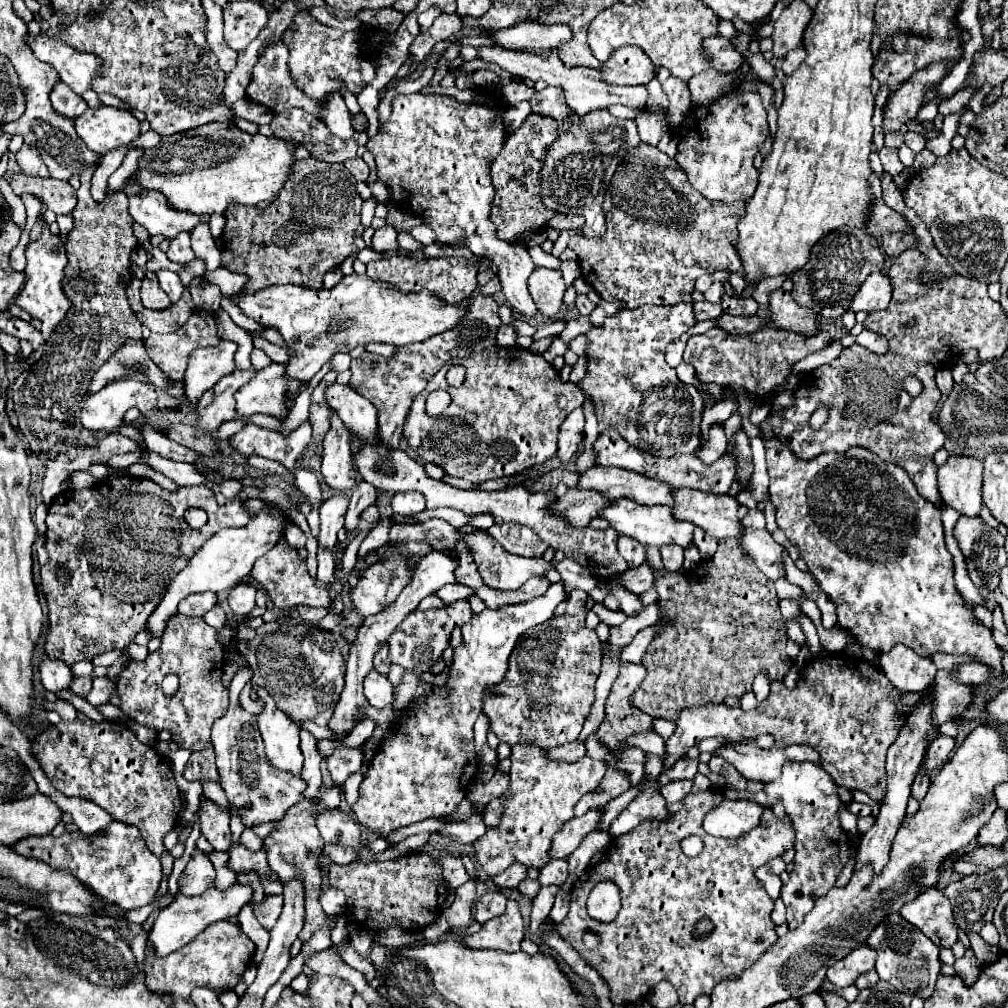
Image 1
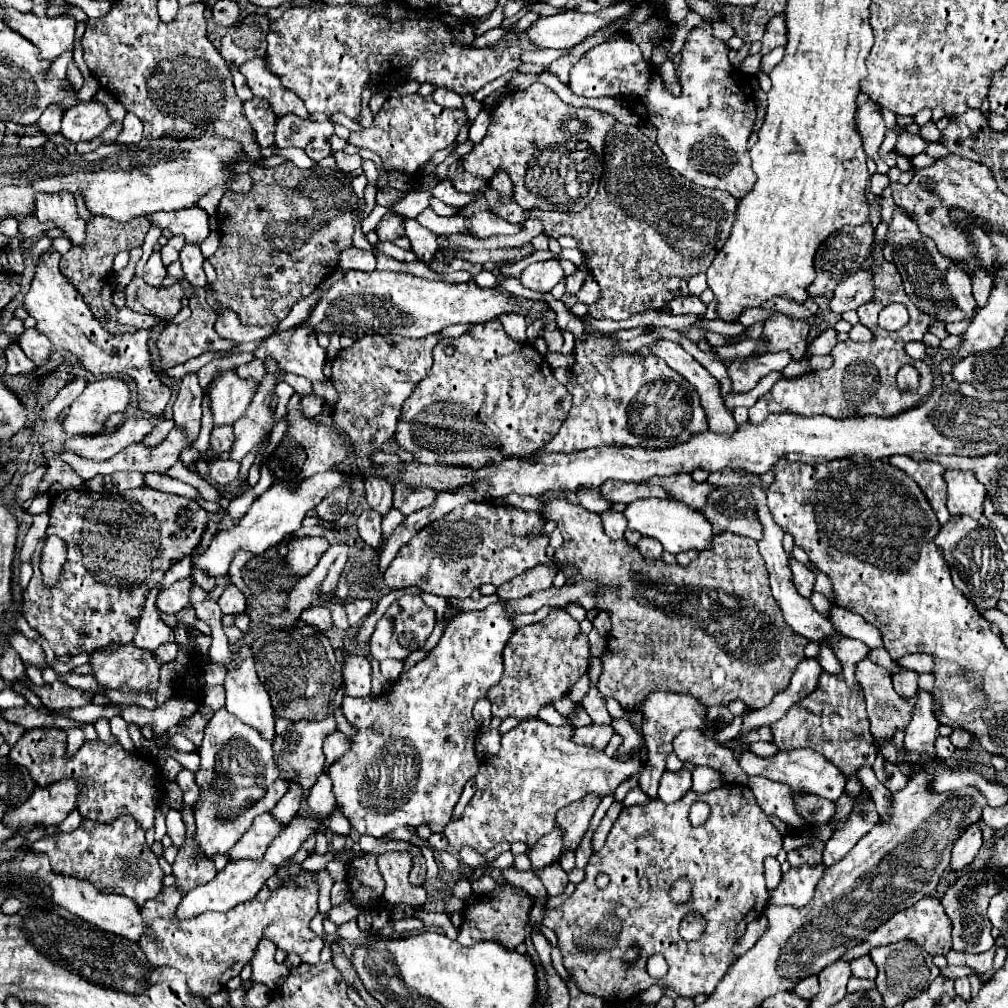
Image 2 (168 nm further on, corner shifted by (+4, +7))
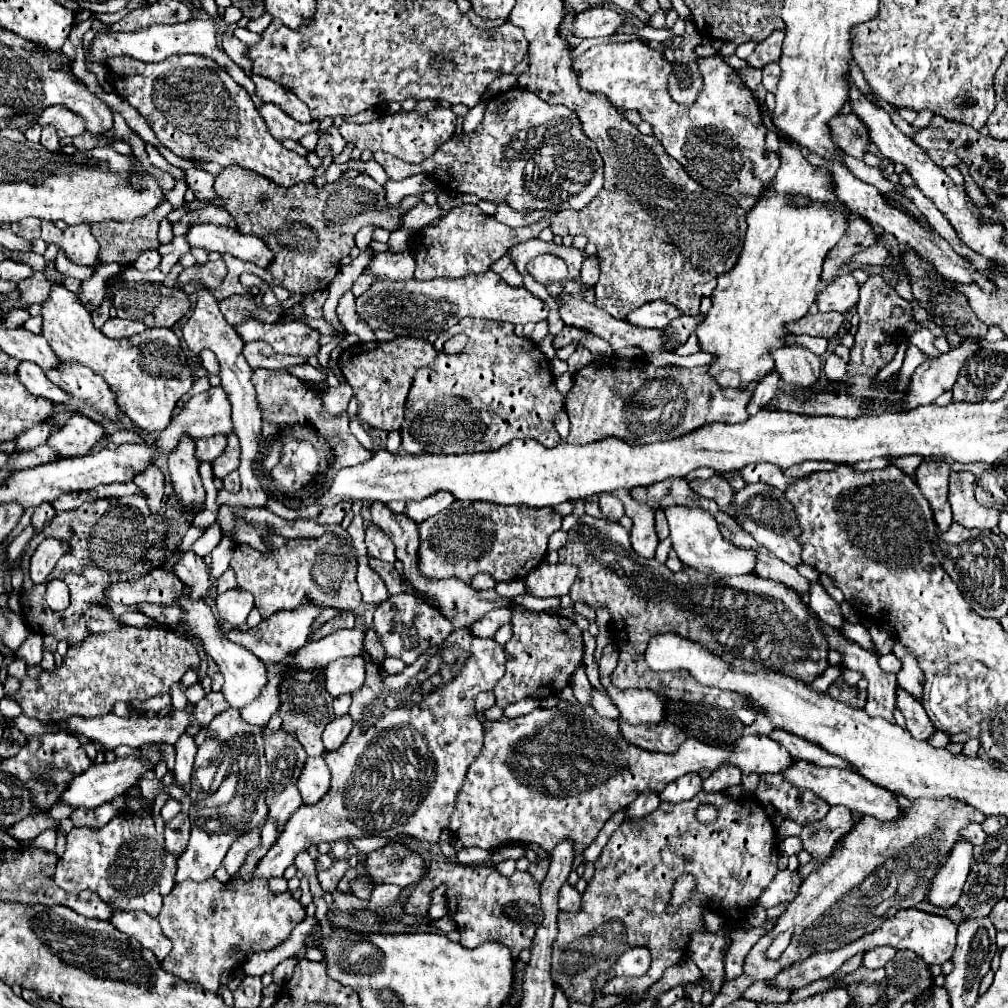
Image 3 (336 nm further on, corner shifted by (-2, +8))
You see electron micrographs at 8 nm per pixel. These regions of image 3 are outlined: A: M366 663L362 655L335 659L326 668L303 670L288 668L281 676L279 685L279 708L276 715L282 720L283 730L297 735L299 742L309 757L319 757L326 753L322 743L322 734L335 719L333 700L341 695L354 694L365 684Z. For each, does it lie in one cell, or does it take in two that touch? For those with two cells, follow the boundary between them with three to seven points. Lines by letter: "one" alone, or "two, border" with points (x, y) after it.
A: two, border (325, 669), (323, 671), (324, 688), (334, 697)

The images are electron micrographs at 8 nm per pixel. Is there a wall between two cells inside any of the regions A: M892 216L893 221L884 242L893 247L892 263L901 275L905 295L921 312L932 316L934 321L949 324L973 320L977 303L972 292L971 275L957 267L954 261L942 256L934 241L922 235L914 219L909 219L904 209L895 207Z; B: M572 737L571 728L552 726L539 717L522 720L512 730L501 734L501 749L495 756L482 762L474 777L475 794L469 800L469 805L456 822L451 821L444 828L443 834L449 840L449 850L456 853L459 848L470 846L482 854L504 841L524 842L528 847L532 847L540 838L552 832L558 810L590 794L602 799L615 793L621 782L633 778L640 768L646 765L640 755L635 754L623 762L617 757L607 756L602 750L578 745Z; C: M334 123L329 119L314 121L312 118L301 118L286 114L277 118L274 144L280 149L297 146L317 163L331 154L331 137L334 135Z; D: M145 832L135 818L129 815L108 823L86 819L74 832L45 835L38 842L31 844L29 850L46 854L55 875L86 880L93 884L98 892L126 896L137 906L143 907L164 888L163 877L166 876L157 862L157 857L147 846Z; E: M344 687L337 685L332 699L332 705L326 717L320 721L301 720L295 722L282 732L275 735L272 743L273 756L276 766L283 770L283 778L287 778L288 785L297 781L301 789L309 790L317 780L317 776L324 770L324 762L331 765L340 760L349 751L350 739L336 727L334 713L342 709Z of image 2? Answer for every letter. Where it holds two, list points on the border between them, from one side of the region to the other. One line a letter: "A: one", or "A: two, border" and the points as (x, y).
A: one
B: one
C: one
D: one
E: two, border (337, 730), (333, 730), (323, 740), (321, 748), (326, 761)

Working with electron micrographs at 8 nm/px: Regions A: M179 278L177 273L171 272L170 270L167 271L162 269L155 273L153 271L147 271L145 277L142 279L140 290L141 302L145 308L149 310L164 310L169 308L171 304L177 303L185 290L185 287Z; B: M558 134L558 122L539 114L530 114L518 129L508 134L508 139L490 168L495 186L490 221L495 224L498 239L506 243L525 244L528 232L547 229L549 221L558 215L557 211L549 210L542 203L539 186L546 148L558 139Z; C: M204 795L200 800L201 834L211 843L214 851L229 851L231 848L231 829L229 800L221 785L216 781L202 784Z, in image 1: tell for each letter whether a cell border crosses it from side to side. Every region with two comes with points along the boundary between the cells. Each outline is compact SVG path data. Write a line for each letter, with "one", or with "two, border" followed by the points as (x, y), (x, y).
A: two, border (156, 272), (158, 285), (171, 303)
B: one
C: two, border (203, 796), (211, 799), (227, 812)

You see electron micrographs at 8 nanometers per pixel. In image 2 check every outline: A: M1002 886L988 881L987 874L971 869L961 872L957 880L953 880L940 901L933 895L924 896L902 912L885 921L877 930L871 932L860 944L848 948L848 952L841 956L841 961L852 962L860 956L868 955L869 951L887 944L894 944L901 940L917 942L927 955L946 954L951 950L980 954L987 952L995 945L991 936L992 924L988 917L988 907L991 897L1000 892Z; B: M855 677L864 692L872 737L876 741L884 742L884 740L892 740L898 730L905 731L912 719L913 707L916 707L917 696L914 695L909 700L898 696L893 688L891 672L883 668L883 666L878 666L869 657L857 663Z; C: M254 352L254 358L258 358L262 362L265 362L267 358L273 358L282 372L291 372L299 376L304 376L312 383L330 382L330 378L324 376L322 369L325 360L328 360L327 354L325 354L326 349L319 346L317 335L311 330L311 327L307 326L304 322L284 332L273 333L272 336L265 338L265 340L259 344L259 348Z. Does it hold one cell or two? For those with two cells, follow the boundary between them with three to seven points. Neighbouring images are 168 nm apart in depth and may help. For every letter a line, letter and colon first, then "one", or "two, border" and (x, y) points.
A: two, border (941, 901), (942, 908), (952, 925), (952, 949)
B: one
C: one

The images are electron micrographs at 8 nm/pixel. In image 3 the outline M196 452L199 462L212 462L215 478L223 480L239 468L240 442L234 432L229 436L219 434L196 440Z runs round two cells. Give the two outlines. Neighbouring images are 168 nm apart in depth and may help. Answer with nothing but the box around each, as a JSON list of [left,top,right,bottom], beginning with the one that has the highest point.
[[212,434,240,480],[196,435,226,462]]

